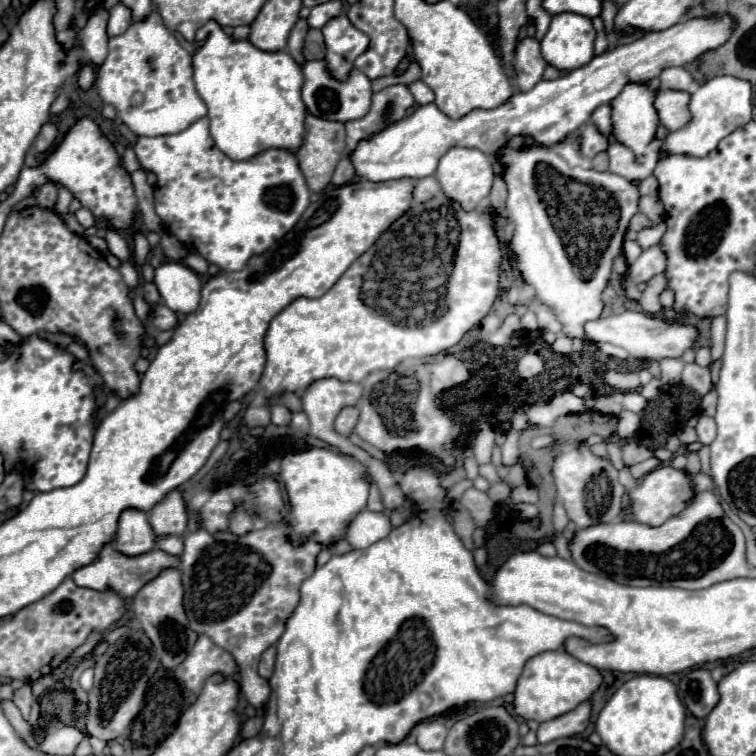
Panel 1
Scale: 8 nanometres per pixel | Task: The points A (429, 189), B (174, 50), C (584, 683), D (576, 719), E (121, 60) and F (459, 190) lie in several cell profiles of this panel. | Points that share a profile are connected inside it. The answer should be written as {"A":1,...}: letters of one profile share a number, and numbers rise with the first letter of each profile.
{"A":1,"B":2,"C":3,"D":4,"E":2,"F":5}

